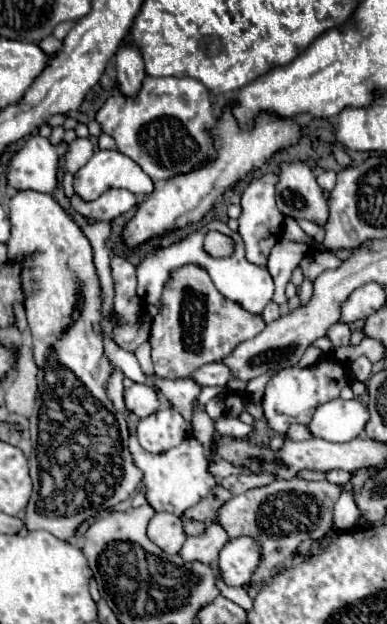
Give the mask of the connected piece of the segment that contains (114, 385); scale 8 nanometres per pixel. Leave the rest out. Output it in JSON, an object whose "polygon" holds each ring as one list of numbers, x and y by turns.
{"polygon":[[115,367,115,369,111,371,111,377,109,377,109,383,107,383,107,387,105,387,105,389,107,389,107,395,109,395,109,399,113,401,115,409,117,409,119,413,123,413,123,415,129,419,131,415,129,415,129,411,125,409,123,393,121,393,121,391,123,391,123,377,125,377,125,375,123,375,123,371]]}

